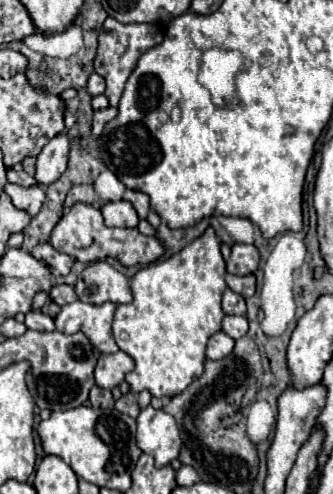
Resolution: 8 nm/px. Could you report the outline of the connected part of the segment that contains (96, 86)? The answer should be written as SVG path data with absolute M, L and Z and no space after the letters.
M92 74L92 76L88 78L88 94L90 94L90 96L98 96L98 94L102 94L104 88L106 88L106 84L104 84L104 78L102 78L102 76Z

